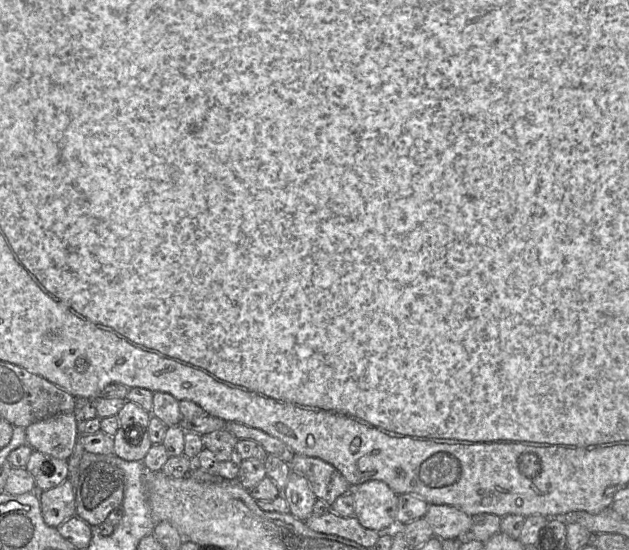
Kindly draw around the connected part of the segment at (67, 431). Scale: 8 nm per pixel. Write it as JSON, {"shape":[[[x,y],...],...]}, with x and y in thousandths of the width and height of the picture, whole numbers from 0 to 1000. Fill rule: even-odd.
{"shape":[[[97,751],[48,771],[40,778],[41,805],[51,818],[107,836],[129,791],[118,751]]]}

